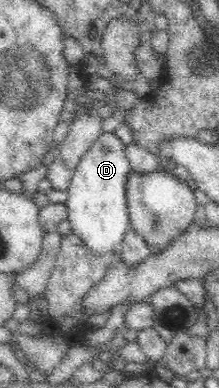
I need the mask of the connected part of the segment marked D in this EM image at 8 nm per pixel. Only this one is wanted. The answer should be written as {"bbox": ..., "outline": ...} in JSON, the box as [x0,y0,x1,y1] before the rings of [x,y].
{"bbox":[67,133,132,254],"outline":[[[101,133],[81,157],[67,192],[71,233],[94,254],[119,254],[125,234],[130,230],[126,190],[132,169],[125,156],[125,145],[113,133]]]}

